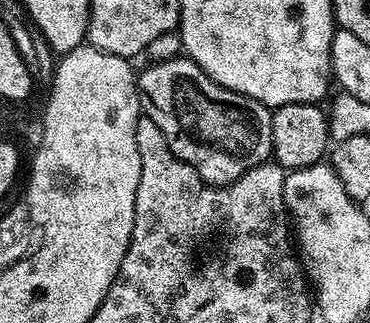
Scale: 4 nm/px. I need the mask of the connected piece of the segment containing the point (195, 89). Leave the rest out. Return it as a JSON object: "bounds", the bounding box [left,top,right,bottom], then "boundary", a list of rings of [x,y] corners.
{"bounds":[138,56,273,186],"boundary":[[[187,56],[146,66],[138,74],[143,113],[162,128],[166,144],[177,160],[190,164],[204,182],[229,186],[273,157],[269,107],[218,84]]]}

